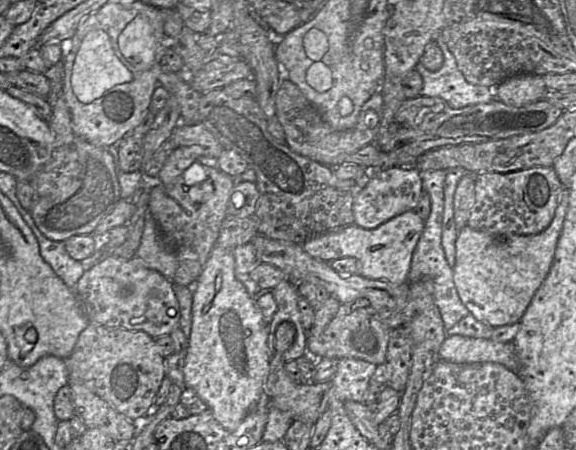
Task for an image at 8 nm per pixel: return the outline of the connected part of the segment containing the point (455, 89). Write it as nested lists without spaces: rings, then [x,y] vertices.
[[[439,38],[436,39],[436,43],[443,54],[442,66],[436,71],[429,71],[418,63],[415,68],[423,79],[420,96],[441,98],[452,109],[495,100],[493,88],[467,82],[446,43]]]

